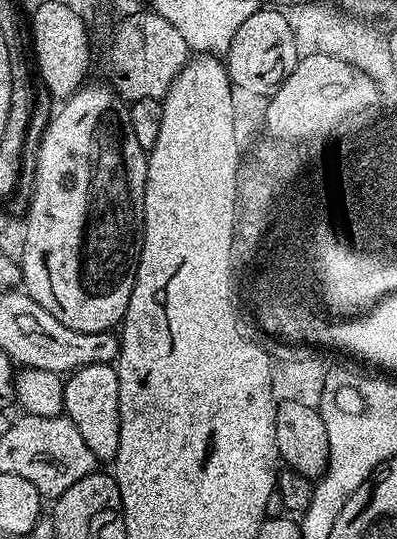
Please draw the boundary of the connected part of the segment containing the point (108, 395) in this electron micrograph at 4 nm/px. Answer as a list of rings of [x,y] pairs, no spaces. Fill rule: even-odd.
[[[91,364],[78,370],[65,378],[64,417],[70,418],[79,428],[87,448],[97,457],[98,463],[109,464],[117,457],[119,452],[119,376],[116,369],[110,364]]]

